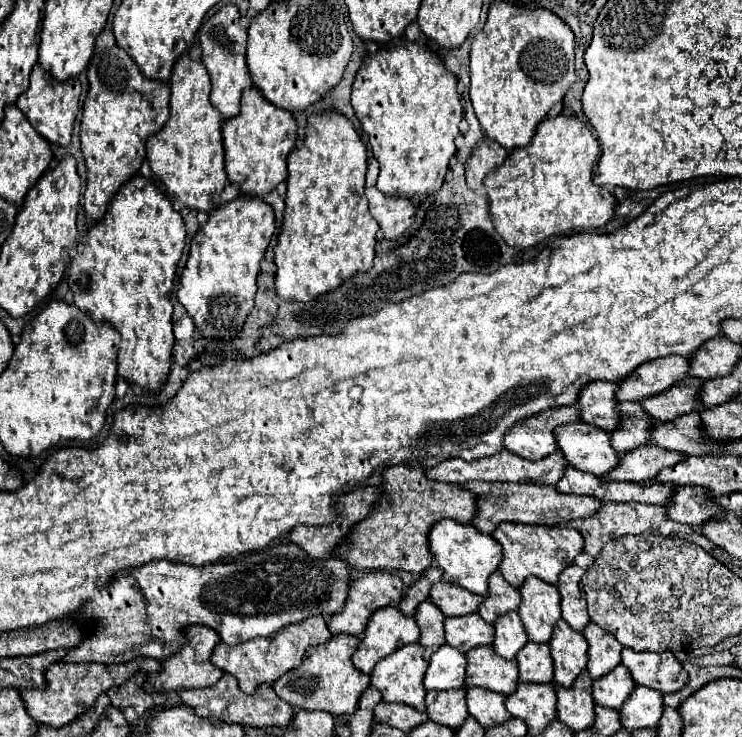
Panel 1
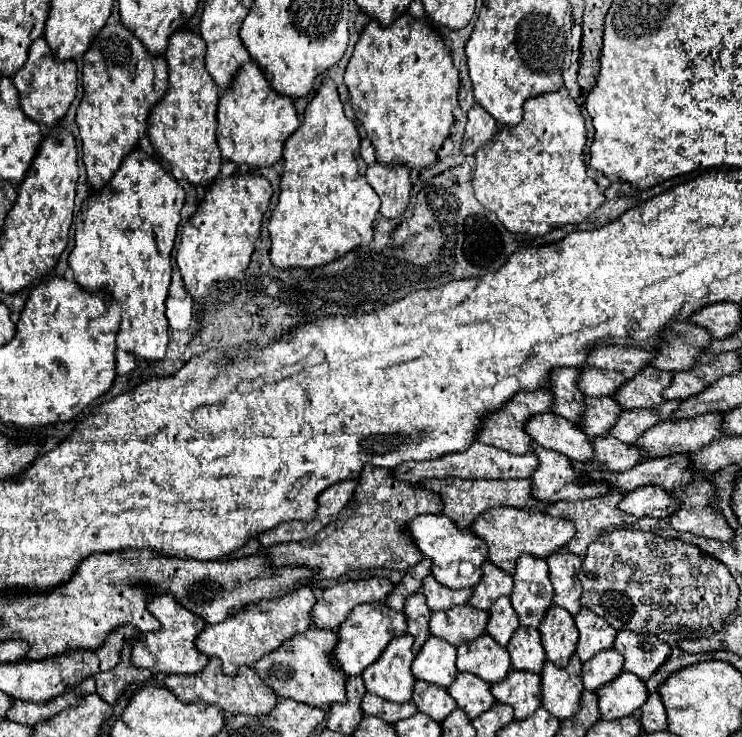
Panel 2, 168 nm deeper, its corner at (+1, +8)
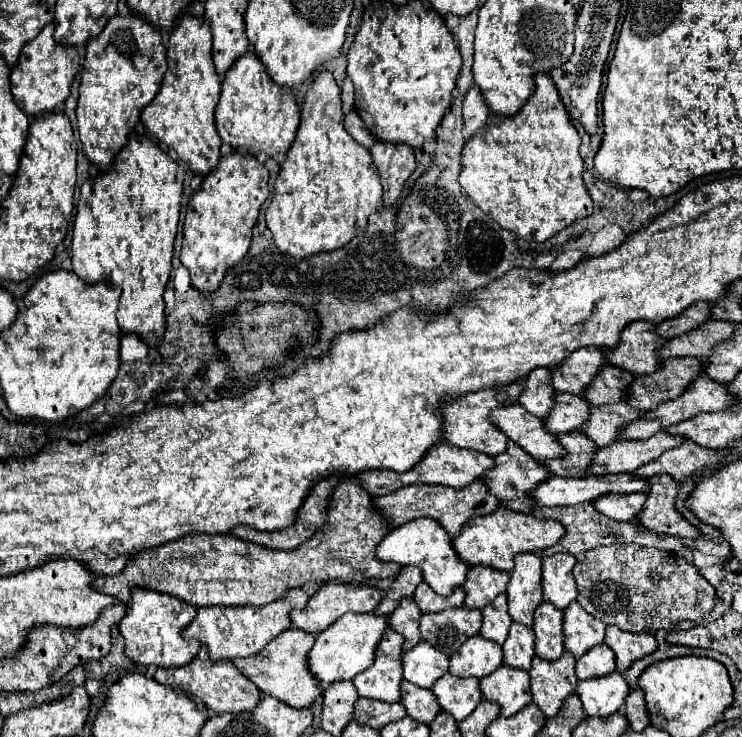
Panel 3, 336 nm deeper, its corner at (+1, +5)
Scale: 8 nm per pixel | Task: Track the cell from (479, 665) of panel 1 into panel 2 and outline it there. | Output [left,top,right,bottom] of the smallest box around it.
[457,633,511,683]

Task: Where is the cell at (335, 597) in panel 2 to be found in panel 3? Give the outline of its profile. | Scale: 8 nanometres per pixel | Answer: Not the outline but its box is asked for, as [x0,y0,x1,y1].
[289,582,381,634]

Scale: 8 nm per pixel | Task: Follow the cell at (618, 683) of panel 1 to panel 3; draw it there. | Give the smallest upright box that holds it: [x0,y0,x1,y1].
[577,644,615,680]

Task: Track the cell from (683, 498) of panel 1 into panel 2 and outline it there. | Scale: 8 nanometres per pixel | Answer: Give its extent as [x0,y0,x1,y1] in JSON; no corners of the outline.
[621,485,681,519]

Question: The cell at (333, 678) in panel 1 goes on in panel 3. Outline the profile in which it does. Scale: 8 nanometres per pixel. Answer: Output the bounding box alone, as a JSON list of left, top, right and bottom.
[233,628,323,708]

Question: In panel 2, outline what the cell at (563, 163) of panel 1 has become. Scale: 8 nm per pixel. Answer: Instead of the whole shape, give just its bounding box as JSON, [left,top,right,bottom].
[475,87,605,235]

